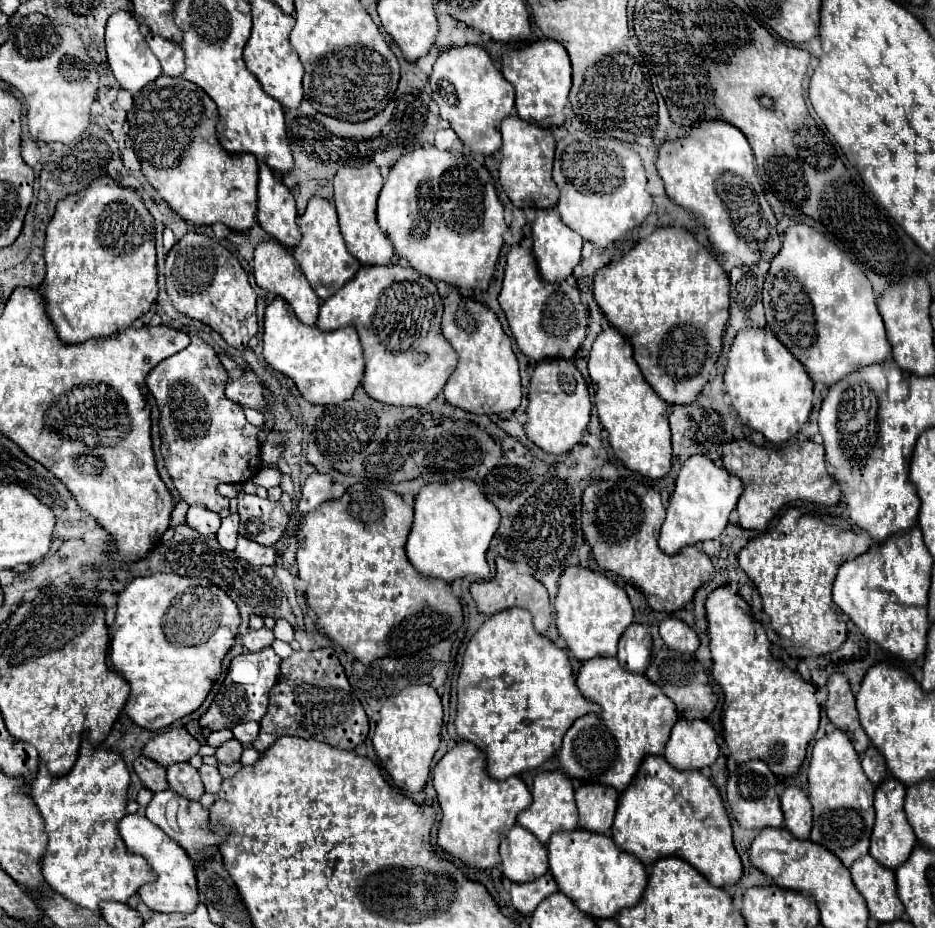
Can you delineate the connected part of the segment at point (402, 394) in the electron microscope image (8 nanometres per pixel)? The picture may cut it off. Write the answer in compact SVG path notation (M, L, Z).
M396 264L378 268L362 266L356 272L356 276L344 284L342 290L338 290L334 296L322 302L316 326L326 332L344 326L356 328L366 360L362 388L372 400L388 406L424 408L442 392L456 364L456 352L450 348L448 340L440 332L440 316L442 316L442 298L438 296L436 284L430 278L418 274L412 268Z

